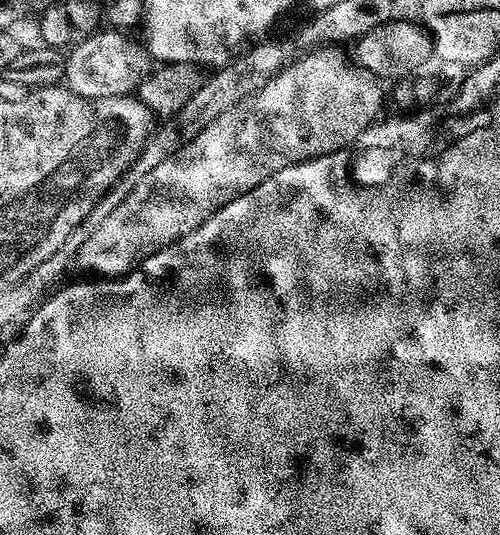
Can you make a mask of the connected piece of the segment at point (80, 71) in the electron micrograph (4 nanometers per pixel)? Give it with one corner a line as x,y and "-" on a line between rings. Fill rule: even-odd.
99,30
93,32
84,42
69,49
66,62
64,61
64,87
72,95
84,98
116,98
117,96
130,96
137,91
142,79
148,75
148,53
141,43
138,44
125,32
113,30

